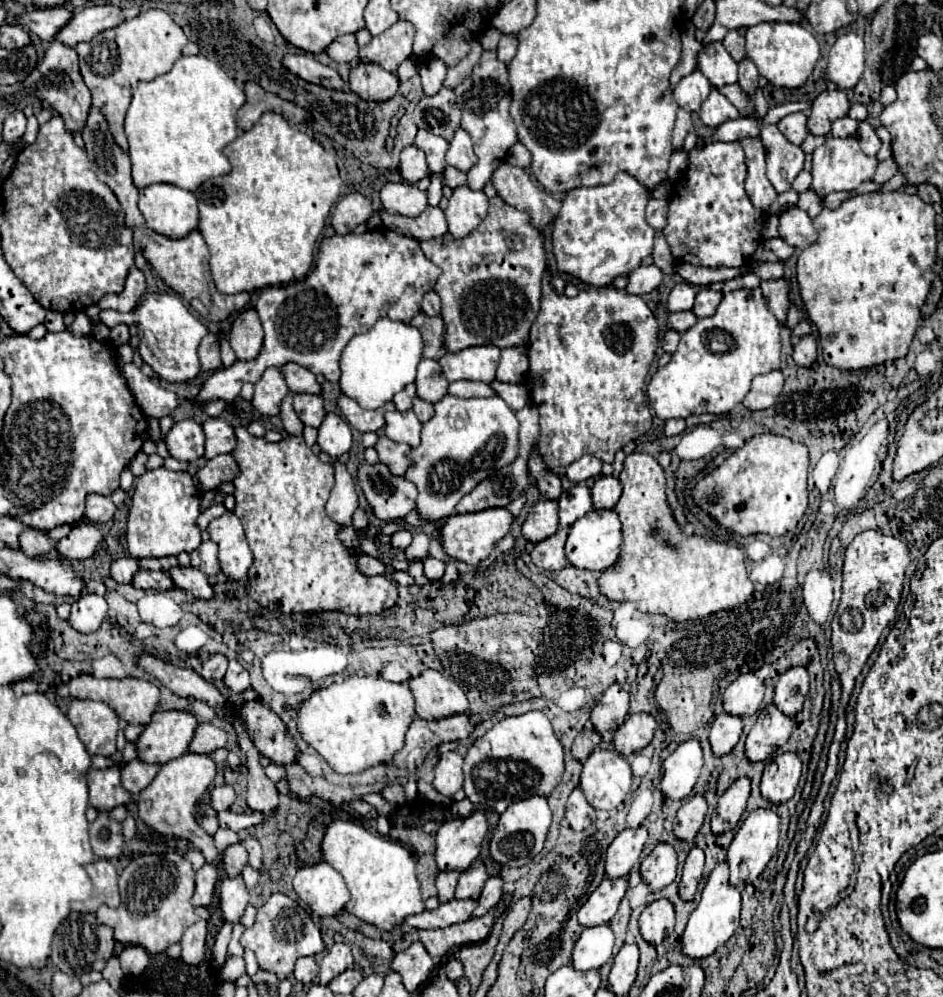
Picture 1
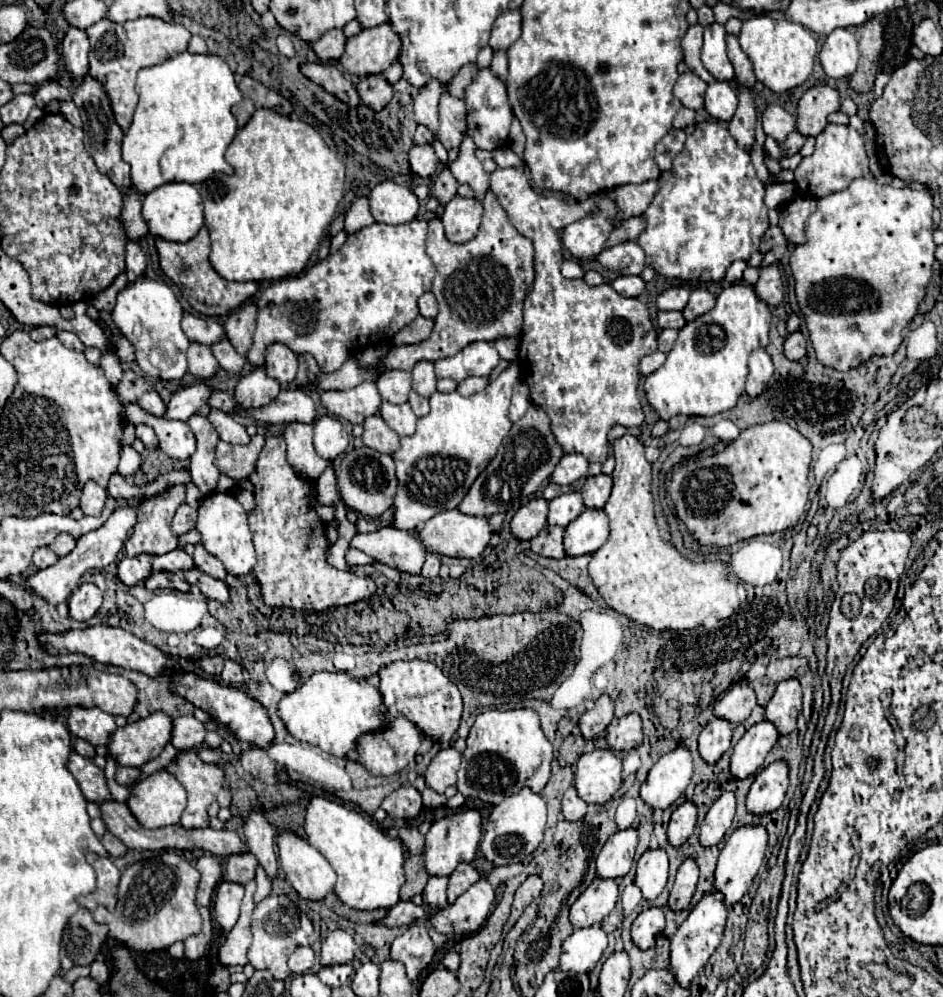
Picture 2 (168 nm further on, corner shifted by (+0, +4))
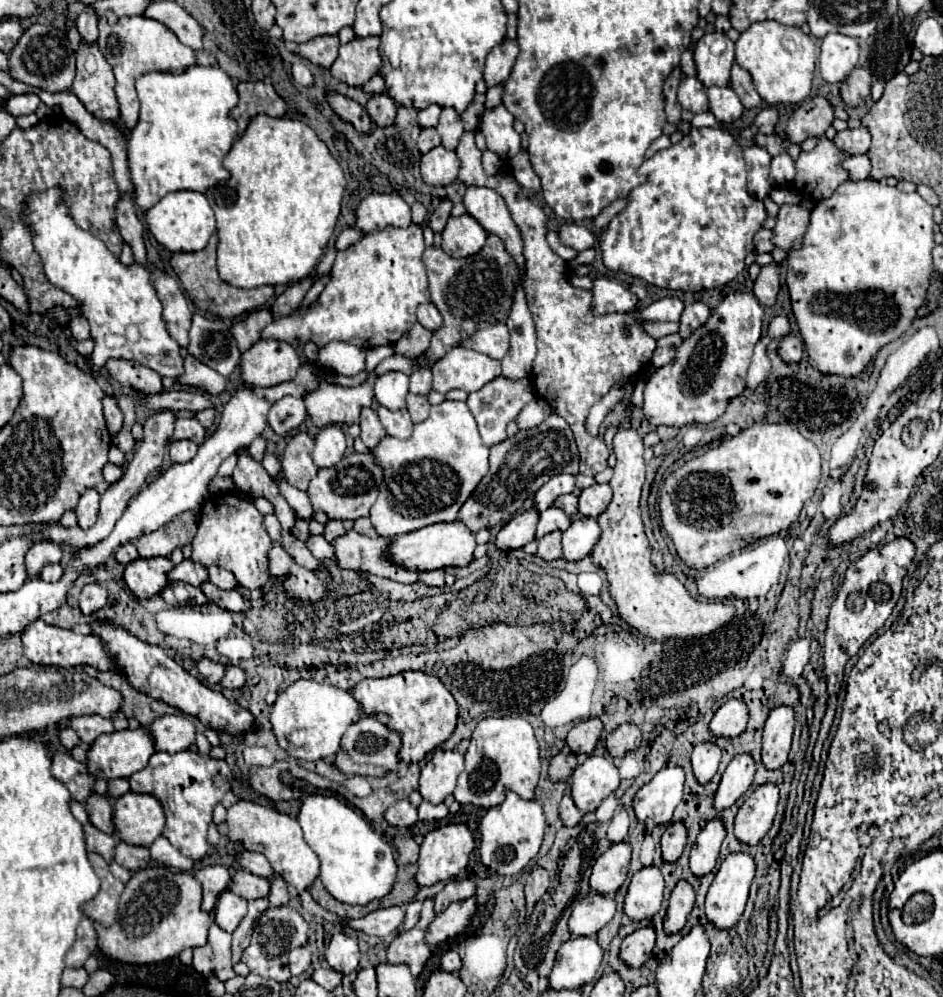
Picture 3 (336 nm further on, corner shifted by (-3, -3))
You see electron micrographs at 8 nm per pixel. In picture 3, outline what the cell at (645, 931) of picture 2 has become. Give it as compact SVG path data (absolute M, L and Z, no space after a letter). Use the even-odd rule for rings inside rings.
M638 928L630 936L626 936L620 944L620 960L630 968L640 968L652 956L656 934L652 928Z

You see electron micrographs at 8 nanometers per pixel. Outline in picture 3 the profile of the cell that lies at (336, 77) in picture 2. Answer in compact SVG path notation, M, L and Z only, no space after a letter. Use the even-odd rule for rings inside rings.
M336 92L328 94L328 102L330 102L332 110L344 122L350 122L360 134L370 134L372 132L372 120L358 102L354 102L354 100L350 100L350 98L342 96L342 94L336 94Z

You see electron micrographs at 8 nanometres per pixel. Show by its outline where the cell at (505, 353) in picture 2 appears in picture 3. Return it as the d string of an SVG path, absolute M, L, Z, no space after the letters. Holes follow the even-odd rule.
M478 322L476 332L470 338L462 340L460 346L472 348L490 358L502 360L504 354L508 352L508 342L510 342L510 334L504 322L494 322L494 324Z

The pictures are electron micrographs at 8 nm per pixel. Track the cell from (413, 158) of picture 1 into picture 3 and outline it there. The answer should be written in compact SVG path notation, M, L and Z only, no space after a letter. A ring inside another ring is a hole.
M436 146L420 158L420 174L426 184L432 186L448 186L458 180L460 158L454 150L444 146Z

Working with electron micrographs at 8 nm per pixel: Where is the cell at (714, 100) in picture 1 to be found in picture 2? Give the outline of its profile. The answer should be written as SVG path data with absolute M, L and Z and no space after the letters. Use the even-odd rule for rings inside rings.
M711 83L705 93L705 109L717 121L731 121L737 107L737 95L729 83Z

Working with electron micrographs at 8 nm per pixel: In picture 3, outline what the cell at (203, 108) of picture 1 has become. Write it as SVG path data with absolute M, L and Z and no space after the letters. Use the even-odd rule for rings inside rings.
M194 66L182 74L172 72L148 72L136 80L140 98L140 120L130 134L128 164L134 184L134 200L142 210L150 210L160 198L176 190L206 192L210 186L226 180L230 174L222 166L232 140L236 136L236 122L230 118L230 110L238 104L236 88L230 76L220 66Z

